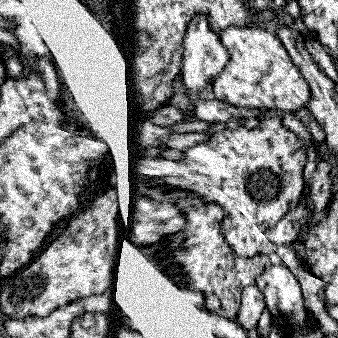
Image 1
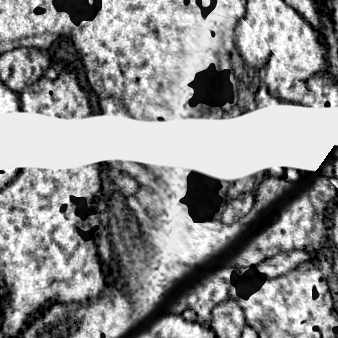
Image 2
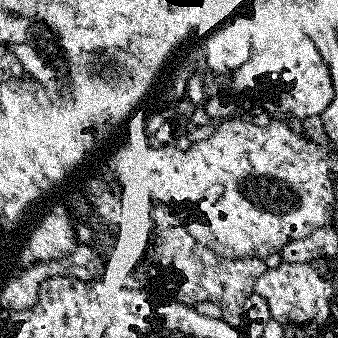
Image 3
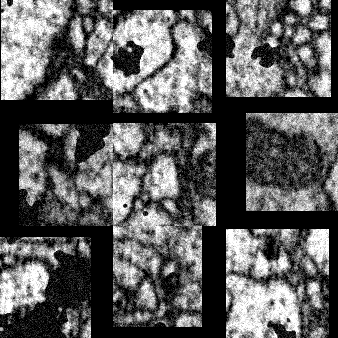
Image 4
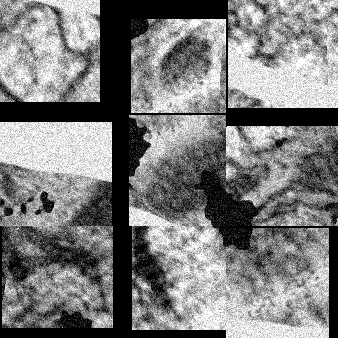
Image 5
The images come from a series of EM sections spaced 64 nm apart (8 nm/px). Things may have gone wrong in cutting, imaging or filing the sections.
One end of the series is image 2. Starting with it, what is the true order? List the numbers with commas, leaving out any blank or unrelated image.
2, 3, 1, 5, 4

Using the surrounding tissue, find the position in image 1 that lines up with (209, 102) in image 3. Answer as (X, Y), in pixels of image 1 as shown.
(192, 109)

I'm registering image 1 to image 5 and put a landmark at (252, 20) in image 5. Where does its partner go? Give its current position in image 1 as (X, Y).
(255, 292)

